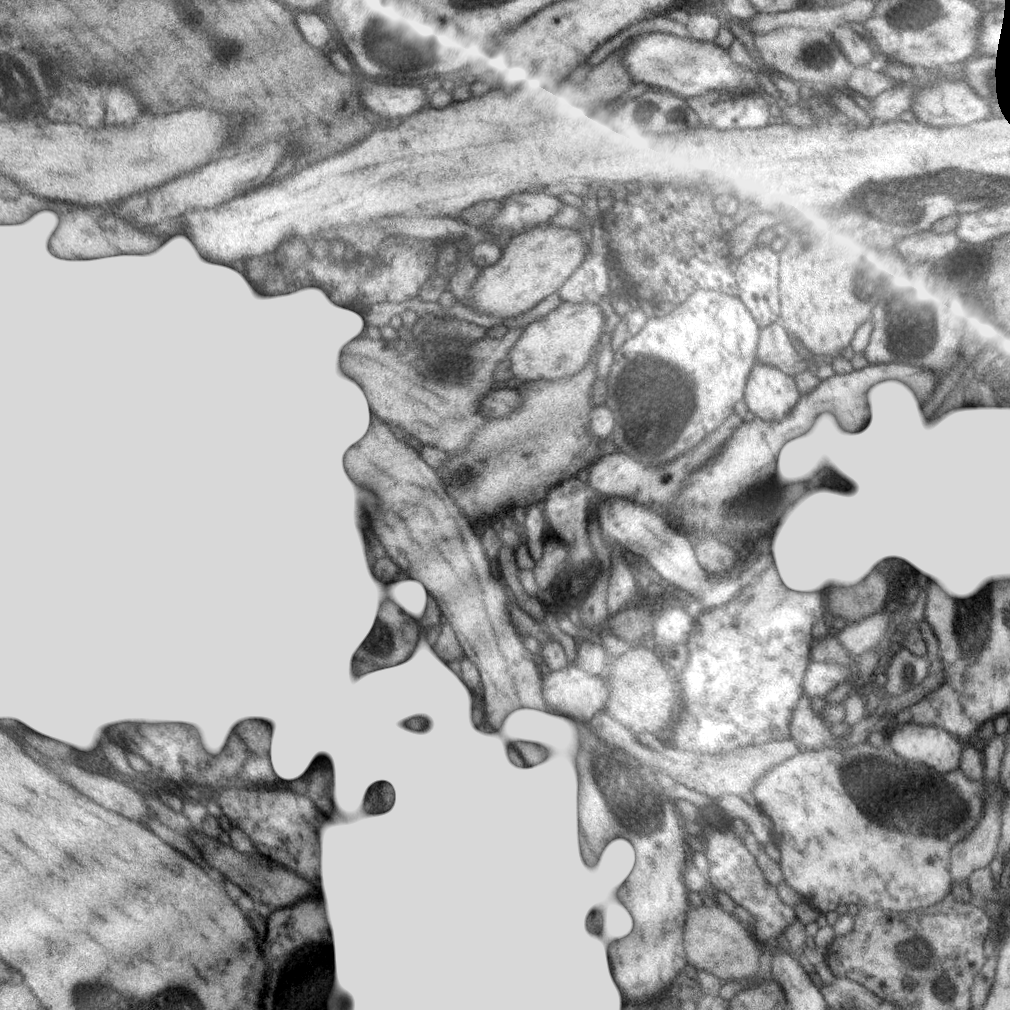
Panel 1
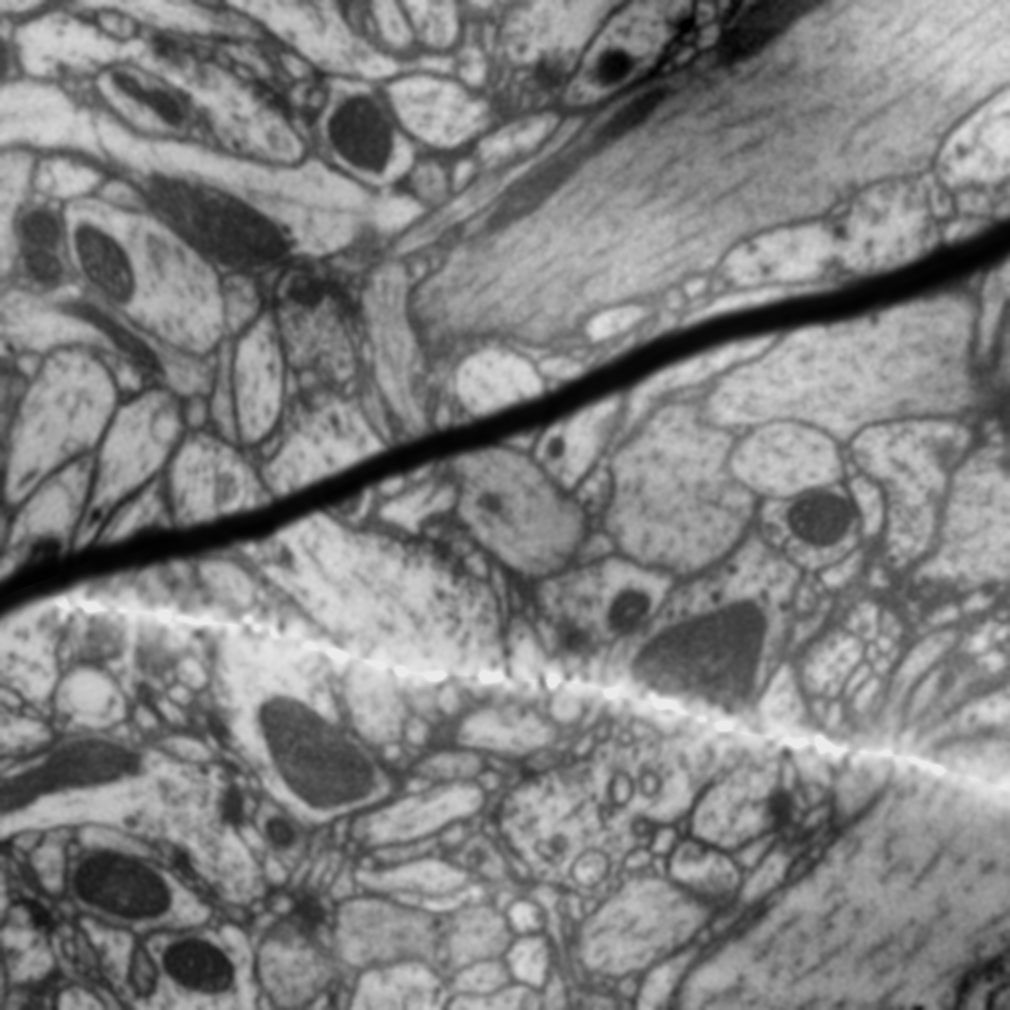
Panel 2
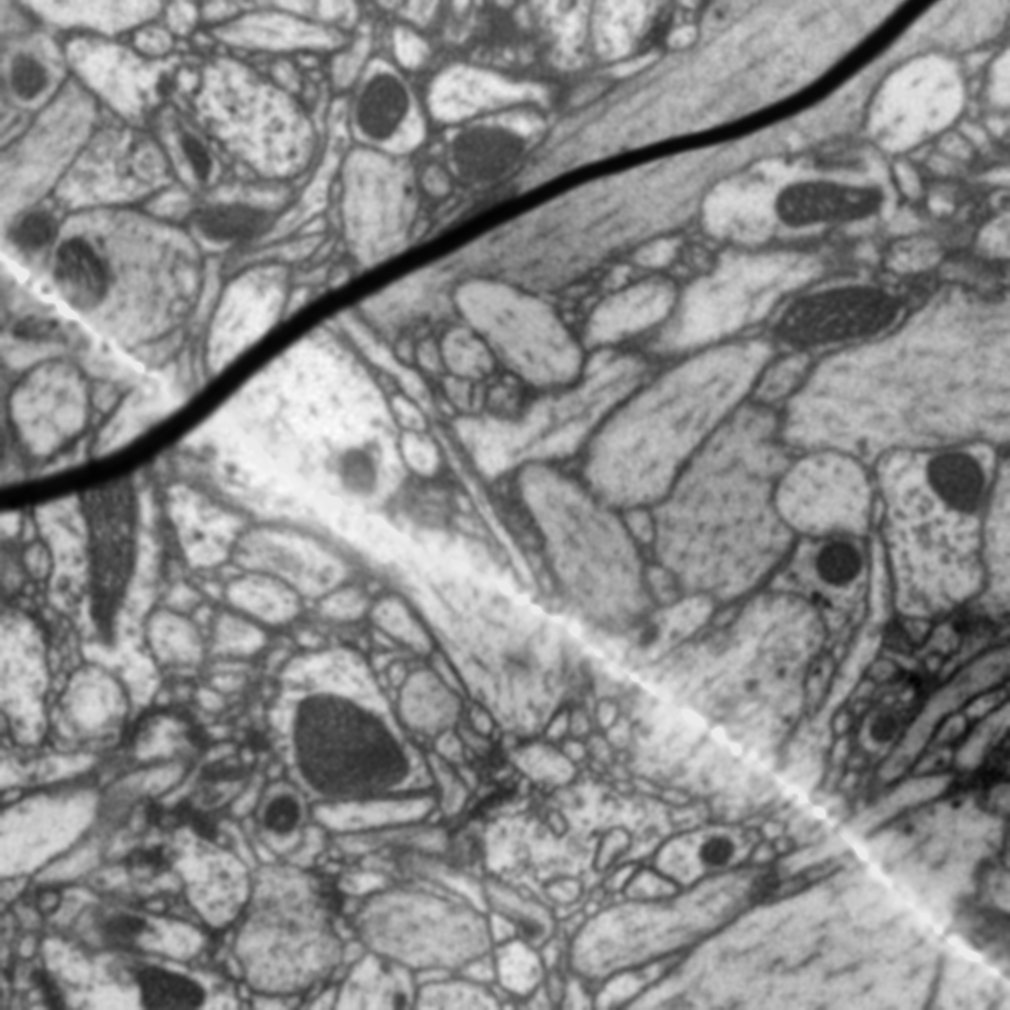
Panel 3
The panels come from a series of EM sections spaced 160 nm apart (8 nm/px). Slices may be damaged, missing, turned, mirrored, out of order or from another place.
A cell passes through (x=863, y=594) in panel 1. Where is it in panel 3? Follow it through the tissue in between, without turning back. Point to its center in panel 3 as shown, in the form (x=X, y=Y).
(x=177, y=641)

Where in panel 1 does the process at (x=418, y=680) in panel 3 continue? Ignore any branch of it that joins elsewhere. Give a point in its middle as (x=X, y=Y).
(x=642, y=692)

